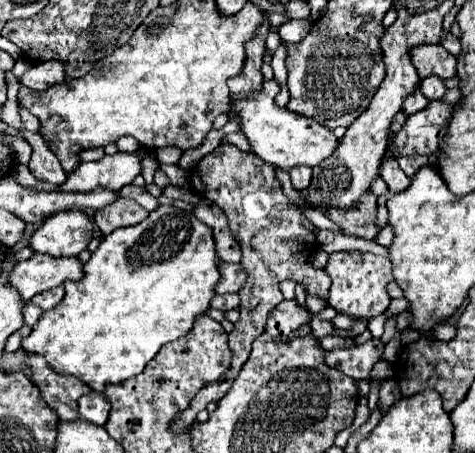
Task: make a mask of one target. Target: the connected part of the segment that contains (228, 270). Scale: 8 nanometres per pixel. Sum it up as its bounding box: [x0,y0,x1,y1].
[214,261,246,293]

